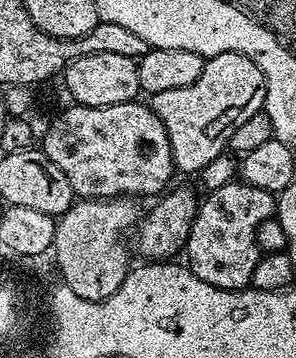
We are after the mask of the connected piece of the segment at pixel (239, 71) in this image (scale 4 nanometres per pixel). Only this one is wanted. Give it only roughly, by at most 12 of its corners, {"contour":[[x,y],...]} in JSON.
{"contour":[[250,56],[204,59],[201,78],[149,96],[180,173],[198,174],[264,111]]}

